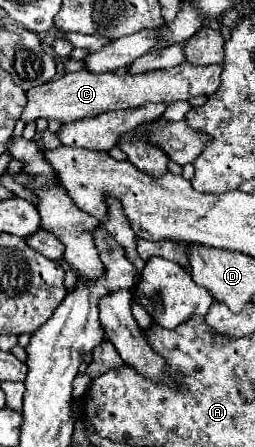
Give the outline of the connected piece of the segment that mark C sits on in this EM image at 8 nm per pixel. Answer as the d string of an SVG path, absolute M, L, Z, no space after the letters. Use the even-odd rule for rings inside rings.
M183 63L167 71L149 71L149 73L65 73L61 79L33 87L27 91L29 103L23 109L21 119L31 123L39 117L57 119L61 123L77 121L83 117L95 117L99 113L115 111L115 109L129 109L141 107L147 103L175 103L175 101L189 101L199 95L211 95L221 85L221 65L205 65L197 67L193 63Z

